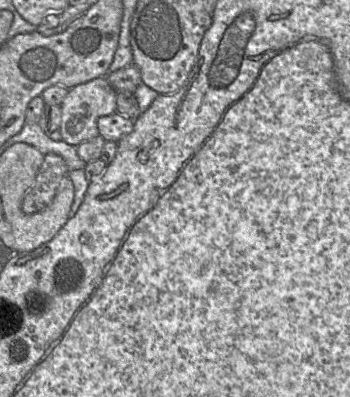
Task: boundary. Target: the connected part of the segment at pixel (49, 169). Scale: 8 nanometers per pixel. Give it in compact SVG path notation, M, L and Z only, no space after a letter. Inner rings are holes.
M44 155L35 181L23 199L23 211L26 214L34 214L47 208L52 203L62 178L68 176L69 171L60 155Z

